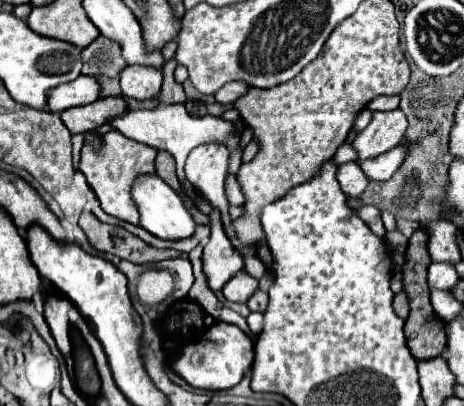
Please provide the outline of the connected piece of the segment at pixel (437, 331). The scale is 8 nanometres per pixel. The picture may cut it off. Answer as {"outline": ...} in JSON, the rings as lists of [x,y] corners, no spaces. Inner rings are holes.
{"outline":[[[418,229],[406,249],[406,261],[402,265],[402,275],[404,275],[404,291],[410,301],[410,315],[404,325],[404,335],[406,335],[406,345],[416,361],[426,361],[442,355],[446,349],[446,333],[444,333],[444,321],[434,313],[430,305],[430,291],[428,291],[428,281],[426,281],[426,265],[430,265],[430,255],[426,249],[426,233],[424,229]]]}

